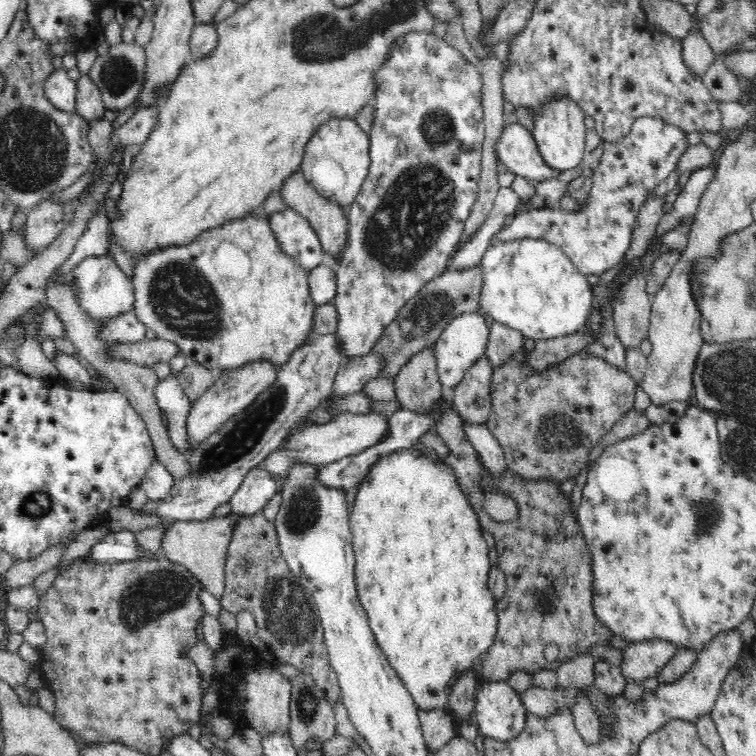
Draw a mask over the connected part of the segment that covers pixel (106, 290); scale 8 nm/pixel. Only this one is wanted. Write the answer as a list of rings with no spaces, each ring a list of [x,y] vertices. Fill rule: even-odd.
[[[88,256],[78,263],[71,273],[76,286],[76,299],[83,312],[92,319],[104,322],[118,314],[134,311],[134,283],[109,256]]]

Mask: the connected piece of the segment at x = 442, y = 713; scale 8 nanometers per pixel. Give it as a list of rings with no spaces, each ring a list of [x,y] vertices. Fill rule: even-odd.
[[[446,707],[419,711],[419,720],[427,749],[431,754],[458,735],[455,721]]]

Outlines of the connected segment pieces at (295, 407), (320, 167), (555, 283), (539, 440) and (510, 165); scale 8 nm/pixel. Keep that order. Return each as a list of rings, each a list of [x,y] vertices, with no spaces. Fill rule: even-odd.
[[[322,334],[322,336],[312,337],[308,340],[304,347],[298,348],[290,356],[287,364],[284,364],[276,373],[275,381],[264,392],[261,392],[252,404],[245,408],[242,412],[235,414],[232,418],[226,420],[220,430],[216,430],[214,434],[208,436],[207,442],[191,450],[188,455],[191,462],[192,473],[182,478],[175,478],[173,487],[160,500],[153,500],[142,506],[142,513],[146,515],[156,515],[170,522],[174,521],[200,521],[213,519],[213,513],[219,506],[231,502],[231,496],[240,488],[240,484],[244,482],[248,472],[260,467],[260,462],[274,452],[280,444],[284,442],[286,434],[302,420],[308,416],[308,412],[312,412],[320,402],[324,402],[332,394],[332,386],[343,362],[343,354],[339,350],[339,342],[337,334]]]
[[[350,117],[327,120],[305,144],[299,171],[320,196],[340,207],[349,206],[358,196],[370,170],[370,139]]]
[[[538,240],[508,241],[506,244],[492,245],[487,248],[481,260],[482,292],[478,312],[489,314],[514,330],[520,331],[527,341],[556,339],[557,337],[580,331],[595,302],[593,290],[586,279],[560,249]]]
[[[585,351],[566,357],[548,366],[548,372],[538,374],[524,364],[528,352],[514,356],[510,362],[491,370],[489,398],[491,411],[485,426],[502,446],[508,470],[524,483],[552,483],[556,486],[567,479],[575,479],[586,467],[589,453],[617,420],[633,408],[637,384],[626,370],[620,370]]]
[[[514,119],[502,128],[502,136],[496,144],[496,149],[498,161],[503,162],[508,171],[525,179],[545,181],[562,173],[542,159],[534,135]]]

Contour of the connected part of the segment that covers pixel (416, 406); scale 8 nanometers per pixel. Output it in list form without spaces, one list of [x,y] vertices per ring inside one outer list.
[[[433,347],[412,355],[393,380],[400,408],[418,414],[432,412],[432,406],[441,396],[441,382],[437,374]]]

